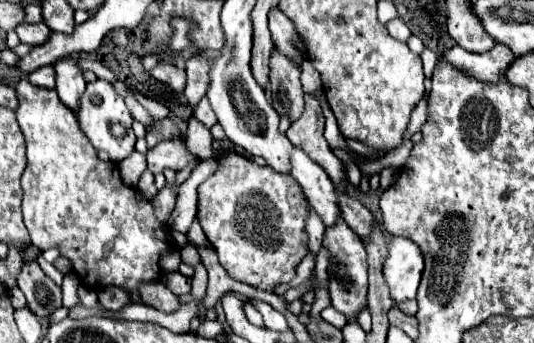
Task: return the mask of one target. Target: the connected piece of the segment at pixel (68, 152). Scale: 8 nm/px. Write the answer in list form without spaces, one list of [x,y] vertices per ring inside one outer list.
[[[22,79],[16,87],[16,93],[20,101],[16,115],[26,139],[28,159],[28,165],[22,173],[22,213],[32,245],[42,251],[56,247],[60,255],[72,263],[74,273],[78,275],[84,287],[102,289],[108,285],[116,285],[130,291],[132,299],[138,301],[136,289],[142,283],[160,279],[160,253],[170,247],[168,233],[164,225],[154,217],[152,203],[136,189],[122,183],[118,165],[102,163],[98,159],[98,151],[92,147],[86,135],[82,135],[74,111],[58,99],[58,93],[54,89],[42,89],[32,85],[28,79]]]

